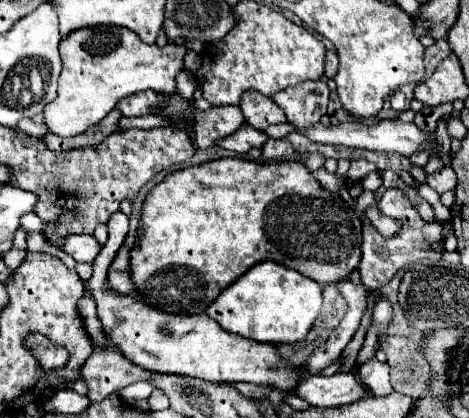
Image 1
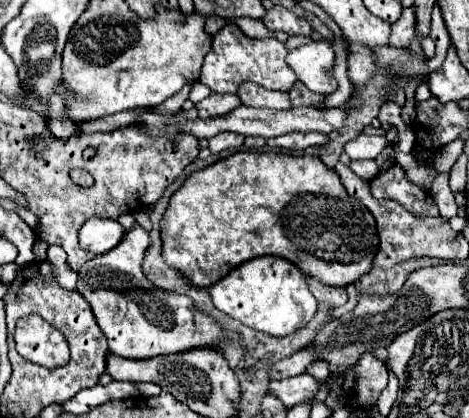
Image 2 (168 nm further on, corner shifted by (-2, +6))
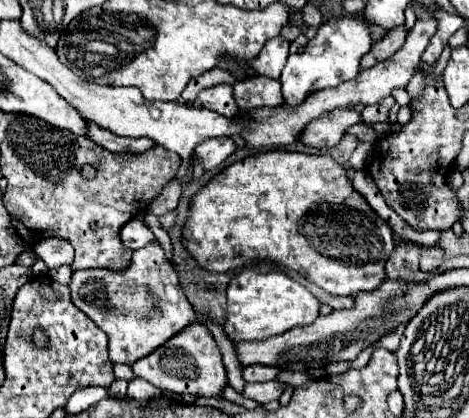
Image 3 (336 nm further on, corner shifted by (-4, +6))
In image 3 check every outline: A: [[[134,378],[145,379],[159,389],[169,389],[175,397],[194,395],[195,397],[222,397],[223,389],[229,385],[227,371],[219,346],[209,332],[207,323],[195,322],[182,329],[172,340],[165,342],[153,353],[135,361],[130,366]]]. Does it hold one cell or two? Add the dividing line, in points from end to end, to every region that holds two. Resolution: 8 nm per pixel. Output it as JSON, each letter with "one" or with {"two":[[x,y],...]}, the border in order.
{"A":"one"}

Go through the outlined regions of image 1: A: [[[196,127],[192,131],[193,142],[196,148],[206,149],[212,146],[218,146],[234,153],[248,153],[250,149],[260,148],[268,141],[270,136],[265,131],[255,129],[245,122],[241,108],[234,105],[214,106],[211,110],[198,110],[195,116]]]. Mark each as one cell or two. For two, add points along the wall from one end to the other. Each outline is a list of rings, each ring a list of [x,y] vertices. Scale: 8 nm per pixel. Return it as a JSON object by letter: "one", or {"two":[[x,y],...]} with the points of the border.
{"A":{"two":[[245,124],[222,138],[216,145]]}}

